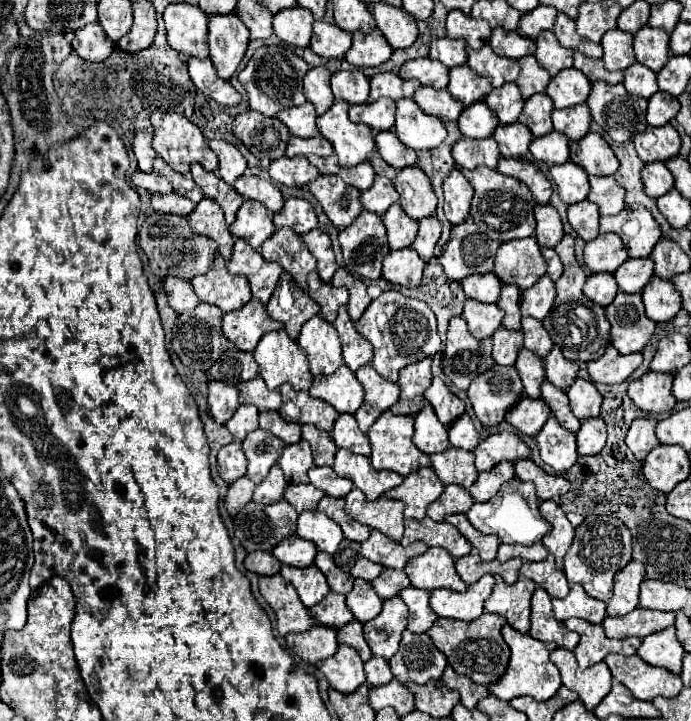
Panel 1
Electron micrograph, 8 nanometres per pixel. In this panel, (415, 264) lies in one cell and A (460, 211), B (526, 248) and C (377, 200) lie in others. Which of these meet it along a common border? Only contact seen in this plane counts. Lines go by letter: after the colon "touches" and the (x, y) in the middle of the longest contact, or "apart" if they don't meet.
A: apart
B: apart
C: apart

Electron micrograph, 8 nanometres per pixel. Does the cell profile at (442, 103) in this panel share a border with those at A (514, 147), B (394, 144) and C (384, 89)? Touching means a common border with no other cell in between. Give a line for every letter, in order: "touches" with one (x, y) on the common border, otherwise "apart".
A: apart
B: apart
C: touches (416, 90)

